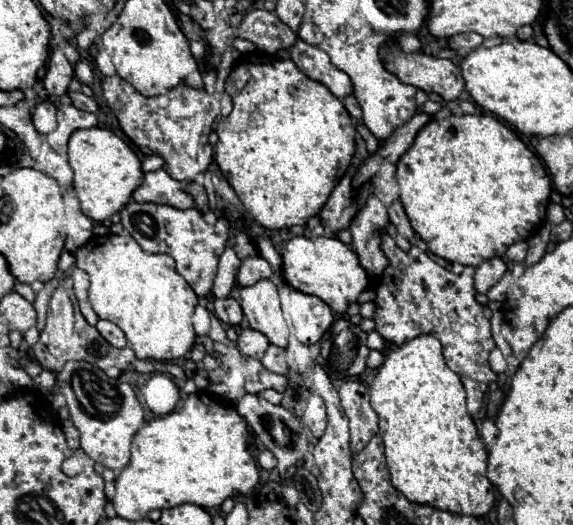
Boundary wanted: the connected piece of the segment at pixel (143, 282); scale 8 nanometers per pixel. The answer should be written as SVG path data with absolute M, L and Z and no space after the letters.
M122 232L114 236L92 236L84 246L76 250L76 266L90 276L88 300L98 318L118 324L118 328L122 328L130 348L138 358L152 358L166 362L182 358L190 352L196 338L190 316L198 304L198 298L186 284L186 280L174 270L174 260L168 254L144 252L130 234Z

